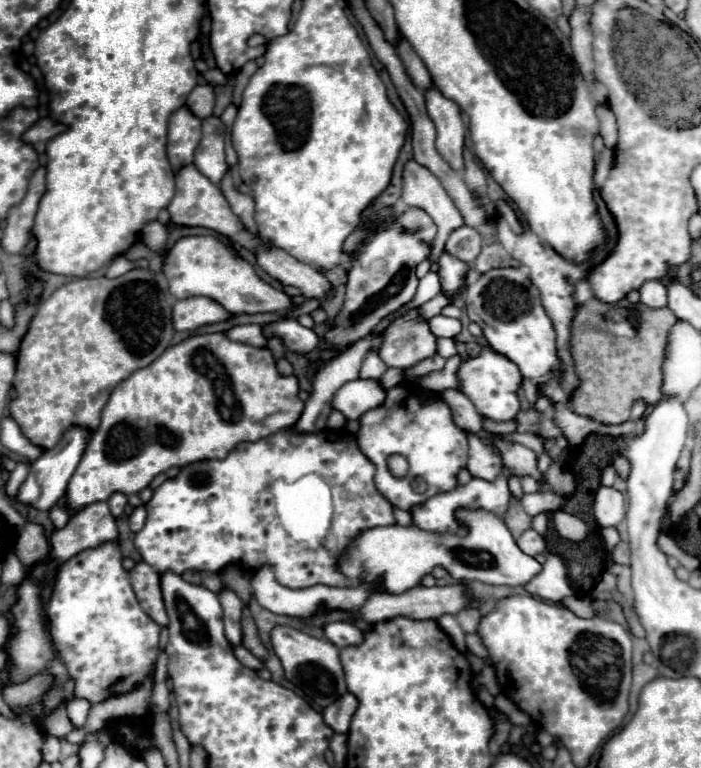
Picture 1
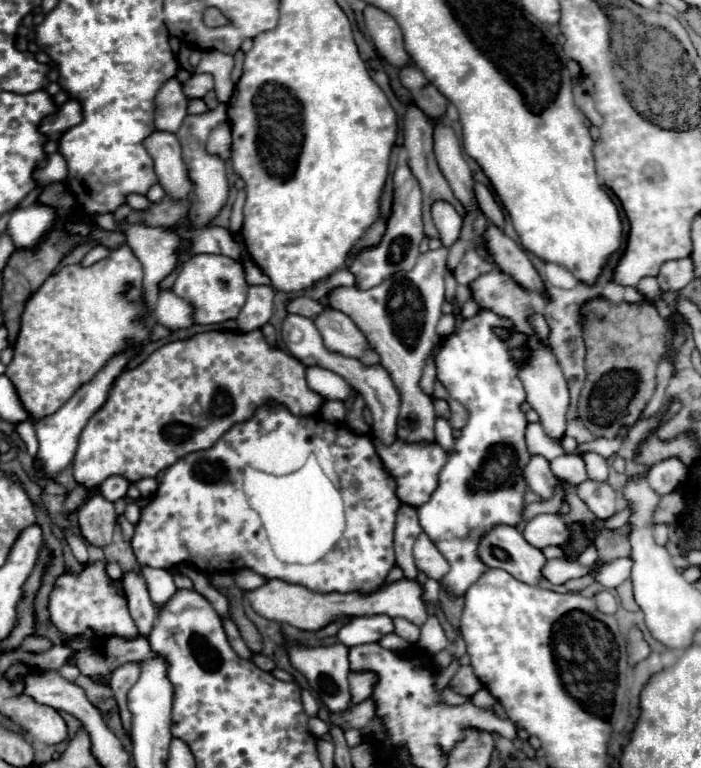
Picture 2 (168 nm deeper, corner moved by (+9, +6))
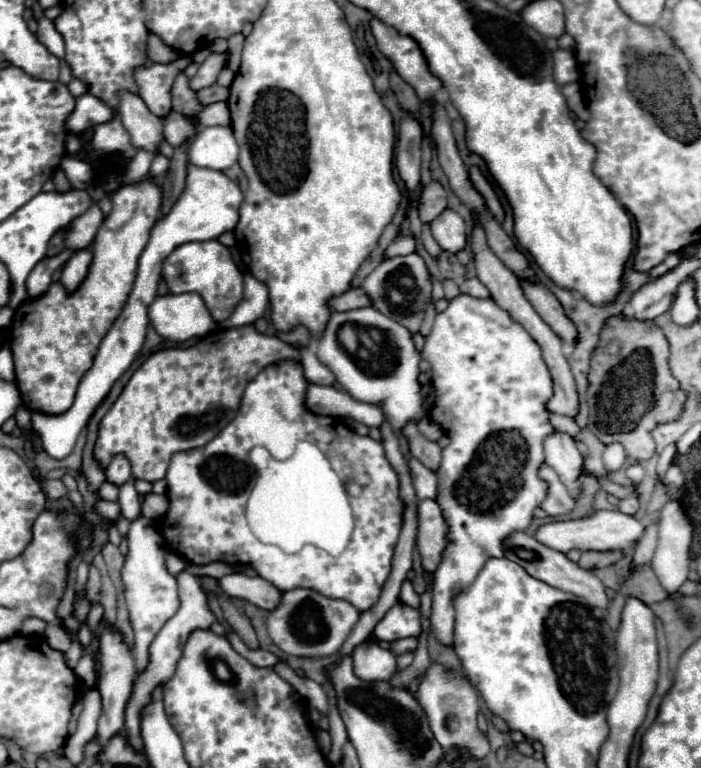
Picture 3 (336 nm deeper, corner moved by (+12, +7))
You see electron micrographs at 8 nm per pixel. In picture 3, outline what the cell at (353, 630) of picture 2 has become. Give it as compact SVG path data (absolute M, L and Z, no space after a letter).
M397 602L397 606L393 606L389 614L385 614L385 618L375 626L373 636L377 640L393 642L399 638L419 638L421 632L421 614L411 606Z

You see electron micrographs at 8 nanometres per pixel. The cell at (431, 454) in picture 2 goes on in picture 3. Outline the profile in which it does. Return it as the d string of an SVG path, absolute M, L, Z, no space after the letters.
M413 458L409 462L411 466L411 474L413 474L413 486L417 492L419 500L425 498L435 498L437 496L437 476L435 472L431 472L429 468L425 468L421 462L417 462L417 458Z

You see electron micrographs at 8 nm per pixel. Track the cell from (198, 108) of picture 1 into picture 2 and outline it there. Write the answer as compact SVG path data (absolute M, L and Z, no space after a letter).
M192 75L186 83L182 83L182 91L188 99L202 99L214 87L212 75Z

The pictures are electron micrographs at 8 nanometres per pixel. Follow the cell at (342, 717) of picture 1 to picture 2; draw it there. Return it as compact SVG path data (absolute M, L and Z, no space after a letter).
M350 673L348 675L348 683L350 683L350 695L352 695L352 703L362 703L370 697L372 687L376 683L376 675L356 675Z

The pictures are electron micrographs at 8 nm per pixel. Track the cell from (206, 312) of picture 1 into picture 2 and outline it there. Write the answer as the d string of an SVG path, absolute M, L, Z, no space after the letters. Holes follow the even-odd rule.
M194 255L184 269L180 271L172 291L182 297L192 307L192 319L200 325L222 323L228 319L236 319L248 293L248 283L244 281L244 269L230 257L224 255ZM222 283L228 285L222 285Z

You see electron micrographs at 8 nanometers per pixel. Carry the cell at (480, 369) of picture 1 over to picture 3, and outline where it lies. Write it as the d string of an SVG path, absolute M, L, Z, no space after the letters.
M467 294L453 298L443 312L437 312L421 354L433 370L431 388L435 400L429 408L429 420L437 422L451 440L443 450L443 460L437 470L437 502L445 506L445 518L449 518L449 530L453 530L453 546L445 550L445 558L435 570L429 622L435 640L443 646L453 646L453 598L457 590L465 590L465 586L473 582L487 558L503 556L503 542L511 534L527 530L535 508L539 508L547 496L547 482L539 476L539 468L545 462L543 442L555 432L547 410L547 402L553 398L553 382L541 358L539 344L491 298L481 300Z

